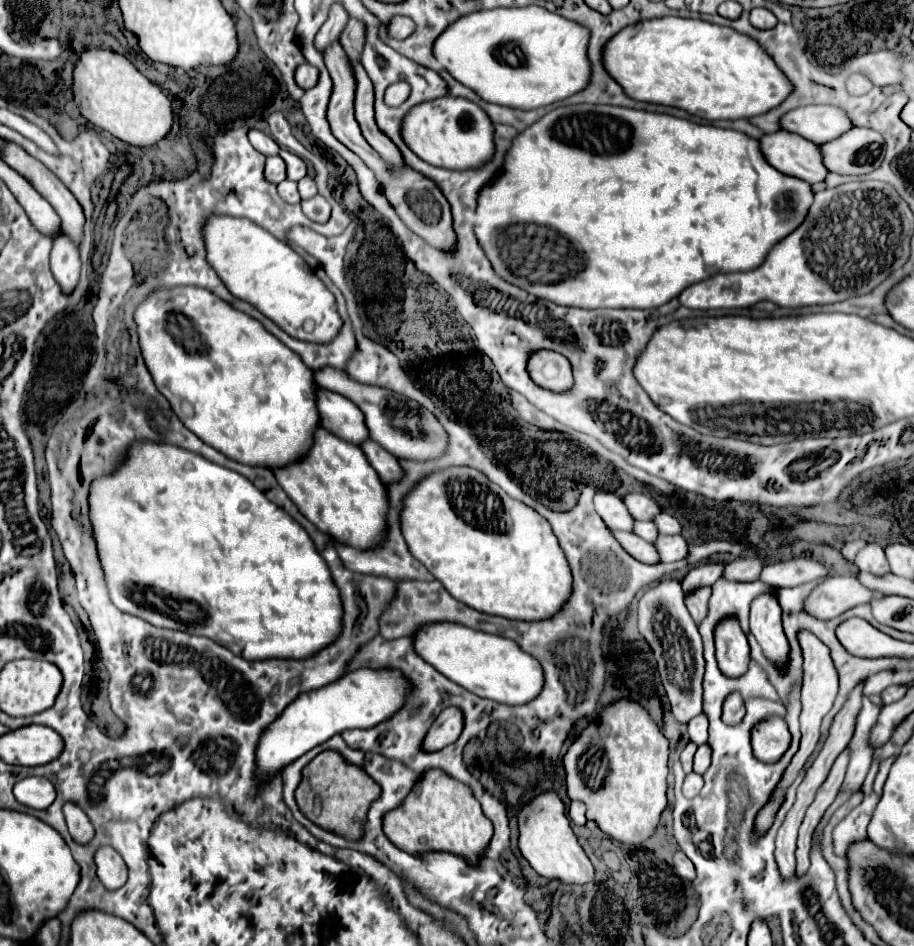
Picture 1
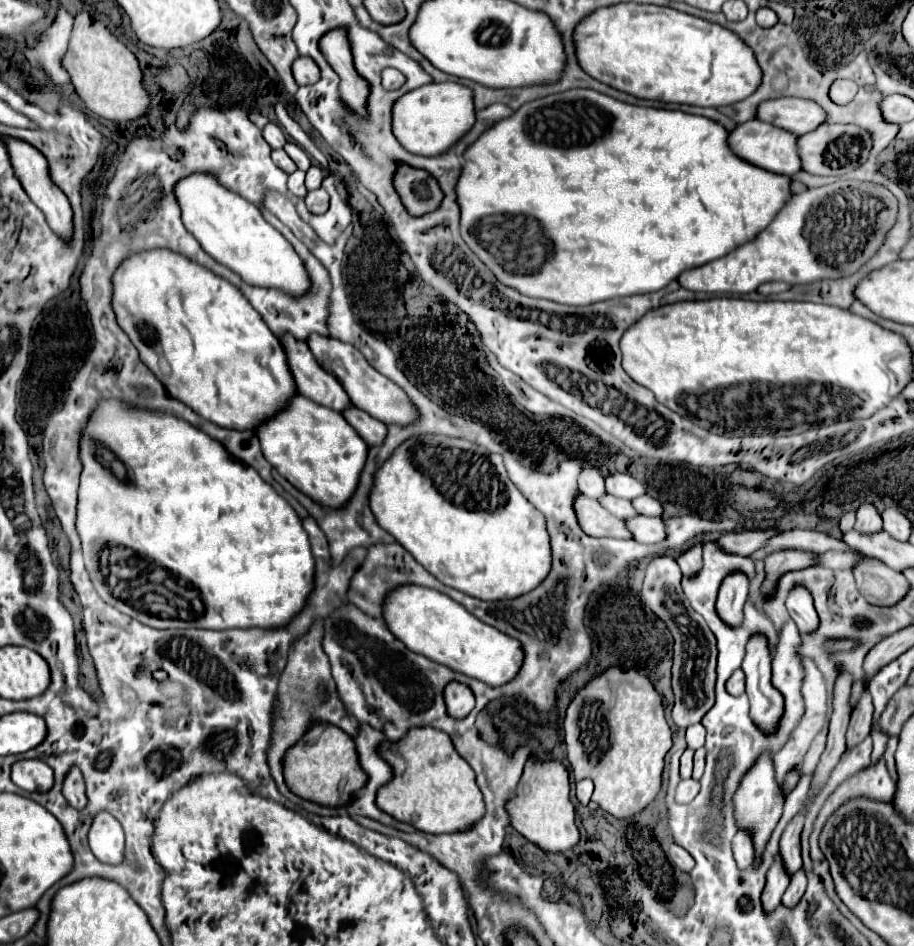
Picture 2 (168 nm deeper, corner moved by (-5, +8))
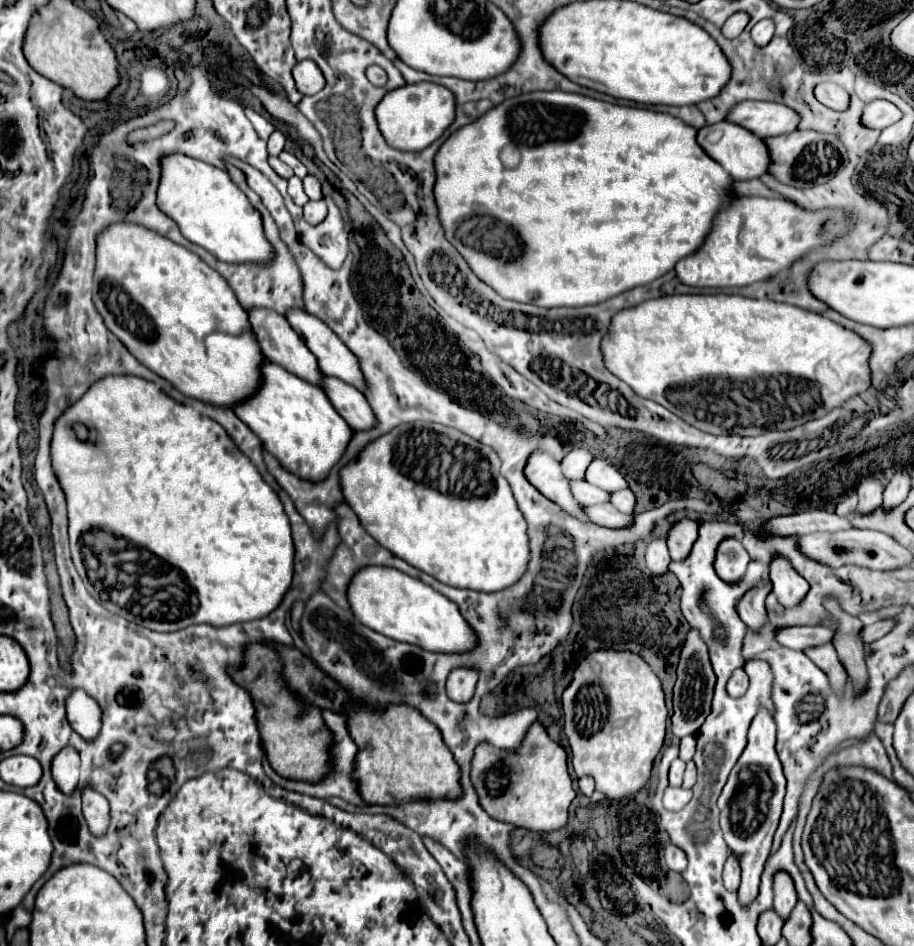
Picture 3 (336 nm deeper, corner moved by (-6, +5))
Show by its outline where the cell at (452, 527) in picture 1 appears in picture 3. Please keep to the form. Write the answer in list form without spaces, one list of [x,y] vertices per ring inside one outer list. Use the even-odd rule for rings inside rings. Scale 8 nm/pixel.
[[[430,421],[394,427],[394,431],[370,441],[358,457],[340,469],[340,489],[368,535],[412,567],[446,585],[486,593],[500,591],[514,585],[526,571],[530,559],[526,521],[510,485],[500,475],[500,459],[494,449],[456,429]]]

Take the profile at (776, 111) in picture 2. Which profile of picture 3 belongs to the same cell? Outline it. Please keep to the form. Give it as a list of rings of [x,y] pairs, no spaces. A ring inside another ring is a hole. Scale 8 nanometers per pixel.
[[[746,101],[746,103],[736,103],[730,115],[726,115],[726,121],[736,123],[764,139],[794,131],[798,127],[800,117],[790,107],[780,103]]]

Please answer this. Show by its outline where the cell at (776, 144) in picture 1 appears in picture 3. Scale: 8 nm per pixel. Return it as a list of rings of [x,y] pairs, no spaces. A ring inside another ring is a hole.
[[[728,121],[714,123],[714,125],[706,125],[706,127],[698,129],[696,141],[698,141],[698,145],[700,145],[712,159],[716,159],[716,163],[720,163],[720,165],[730,173],[730,177],[734,177],[734,179],[756,179],[756,177],[764,175],[766,169],[768,169],[768,165],[770,165],[770,157],[768,157],[768,149],[766,149],[764,141],[758,139],[754,133],[746,131],[744,127],[738,127],[738,125],[728,123]],[[710,131],[722,131],[722,137],[720,137],[716,143],[710,143],[710,141],[706,139],[706,135],[708,135]]]

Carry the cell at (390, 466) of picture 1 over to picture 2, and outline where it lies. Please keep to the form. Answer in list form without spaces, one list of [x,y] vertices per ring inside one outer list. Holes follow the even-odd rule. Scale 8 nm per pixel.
[[[349,408],[349,412],[343,412],[345,420],[359,432],[359,436],[367,442],[367,446],[381,446],[387,436],[387,426],[371,416],[367,416],[359,408]]]

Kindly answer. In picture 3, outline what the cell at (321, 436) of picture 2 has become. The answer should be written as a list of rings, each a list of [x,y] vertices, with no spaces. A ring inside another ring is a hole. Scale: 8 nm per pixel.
[[[270,359],[262,361],[260,371],[262,383],[258,385],[258,393],[250,395],[248,403],[236,403],[232,411],[258,435],[266,451],[272,453],[284,469],[302,479],[324,479],[330,467],[342,457],[354,431],[338,415],[318,385],[302,381]]]

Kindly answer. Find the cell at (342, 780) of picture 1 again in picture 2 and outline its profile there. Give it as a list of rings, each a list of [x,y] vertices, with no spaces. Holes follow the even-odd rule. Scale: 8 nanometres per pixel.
[[[331,724],[313,726],[287,754],[285,754],[285,782],[301,798],[325,806],[345,806],[353,802],[355,792],[367,784],[367,774],[357,762],[357,748],[353,738]]]

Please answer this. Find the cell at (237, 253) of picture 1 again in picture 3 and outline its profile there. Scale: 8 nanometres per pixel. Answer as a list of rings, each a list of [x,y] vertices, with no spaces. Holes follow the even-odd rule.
[[[182,153],[162,157],[158,209],[176,221],[190,243],[208,249],[220,261],[266,263],[274,257],[274,251],[262,233],[260,213],[250,205],[246,195],[232,183],[224,169]]]

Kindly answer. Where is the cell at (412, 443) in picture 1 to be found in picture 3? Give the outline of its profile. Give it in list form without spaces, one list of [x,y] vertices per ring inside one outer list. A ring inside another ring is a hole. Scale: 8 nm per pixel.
[[[290,311],[286,315],[290,327],[300,335],[300,339],[306,343],[306,347],[316,355],[318,367],[332,377],[338,377],[360,391],[366,389],[364,377],[358,367],[358,359],[354,353],[348,351],[348,347],[322,323],[318,317],[310,315],[308,311]]]

